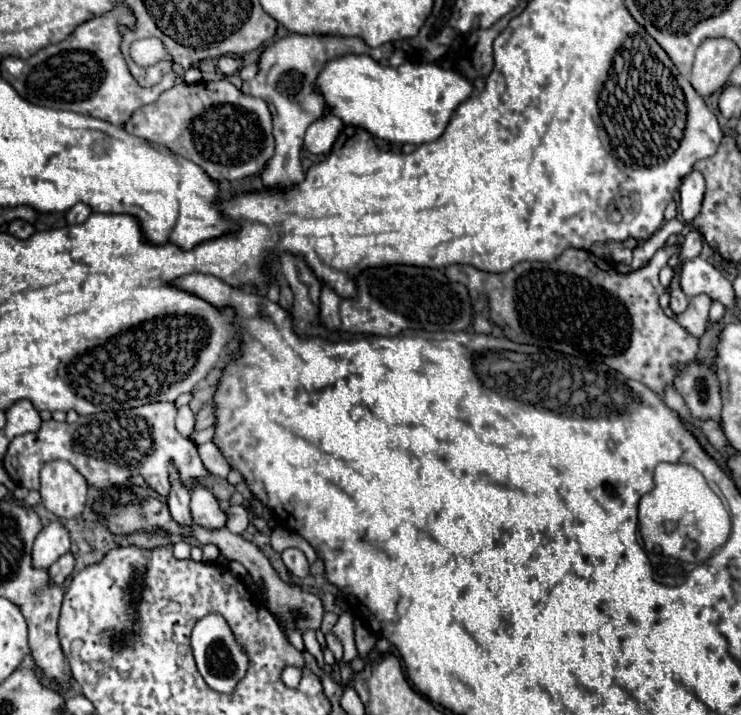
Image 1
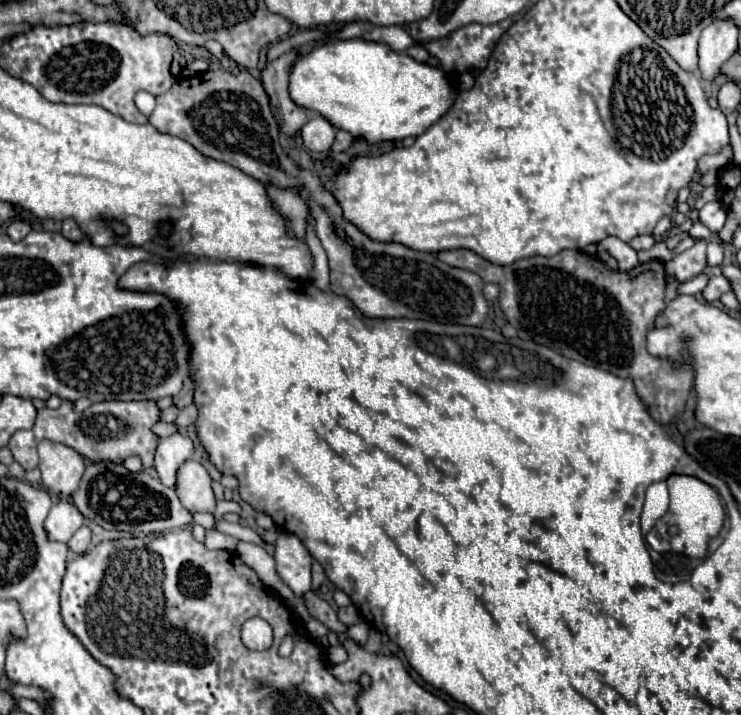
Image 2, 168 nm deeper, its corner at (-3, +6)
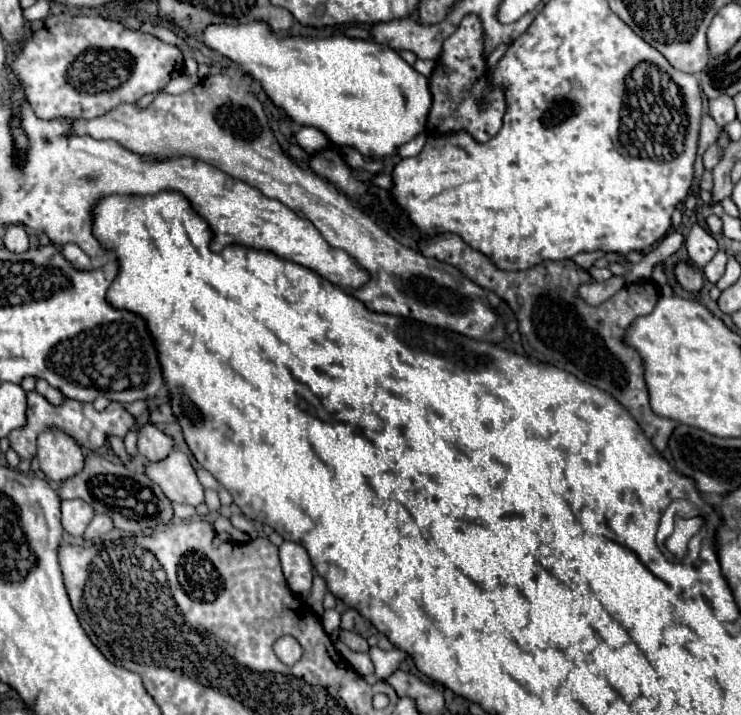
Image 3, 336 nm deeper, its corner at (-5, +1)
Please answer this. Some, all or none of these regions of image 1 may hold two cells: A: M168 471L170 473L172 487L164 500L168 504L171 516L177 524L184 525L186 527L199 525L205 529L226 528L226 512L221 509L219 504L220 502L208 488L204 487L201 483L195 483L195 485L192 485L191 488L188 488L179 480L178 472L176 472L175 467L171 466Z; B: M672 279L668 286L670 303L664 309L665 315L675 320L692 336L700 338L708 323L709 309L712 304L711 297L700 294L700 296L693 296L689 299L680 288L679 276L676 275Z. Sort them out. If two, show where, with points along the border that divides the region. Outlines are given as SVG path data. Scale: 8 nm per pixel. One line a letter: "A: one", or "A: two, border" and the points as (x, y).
A: two, border (190, 488), (189, 508), (194, 524)
B: two, border (690, 299), (686, 308), (678, 314), (669, 305)

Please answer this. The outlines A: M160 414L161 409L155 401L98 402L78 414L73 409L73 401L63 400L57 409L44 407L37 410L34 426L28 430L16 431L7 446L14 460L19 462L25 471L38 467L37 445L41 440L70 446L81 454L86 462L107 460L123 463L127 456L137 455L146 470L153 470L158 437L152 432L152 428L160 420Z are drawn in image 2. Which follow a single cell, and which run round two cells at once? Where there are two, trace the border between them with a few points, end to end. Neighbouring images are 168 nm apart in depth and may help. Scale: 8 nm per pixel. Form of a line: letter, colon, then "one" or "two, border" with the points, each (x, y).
A: one

